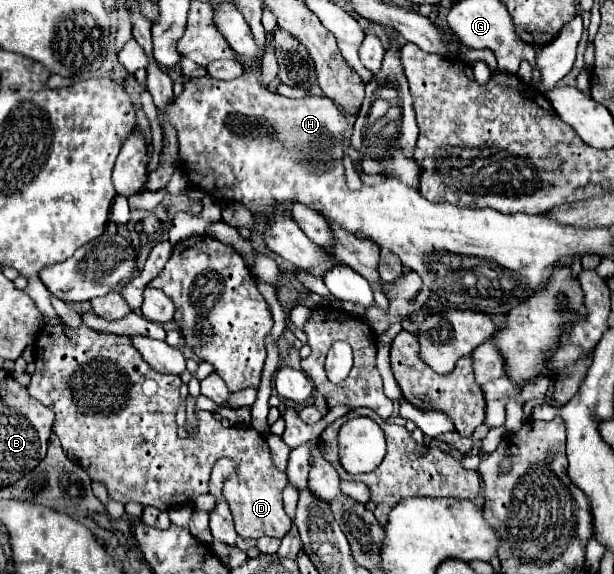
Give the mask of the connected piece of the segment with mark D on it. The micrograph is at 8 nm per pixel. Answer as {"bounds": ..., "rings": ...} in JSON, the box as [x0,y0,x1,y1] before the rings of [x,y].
{"bounds":[28,323,292,539],"rings":[[[64,323],[54,327],[46,325],[36,339],[34,363],[36,371],[32,373],[32,381],[28,385],[30,395],[54,411],[56,417],[52,429],[58,435],[64,451],[72,451],[92,479],[104,481],[110,499],[120,503],[138,501],[142,505],[166,511],[174,505],[208,493],[208,479],[214,463],[222,457],[228,457],[238,463],[238,469],[224,481],[222,495],[234,515],[236,533],[244,539],[258,539],[262,535],[282,539],[286,531],[290,531],[292,519],[282,507],[282,489],[286,487],[288,479],[286,473],[278,471],[272,463],[266,439],[254,429],[226,429],[208,411],[198,413],[198,425],[192,429],[194,435],[178,437],[178,425],[174,417],[180,405],[180,377],[158,373],[146,365],[128,337],[92,331],[86,325],[80,329],[70,329]]]}

